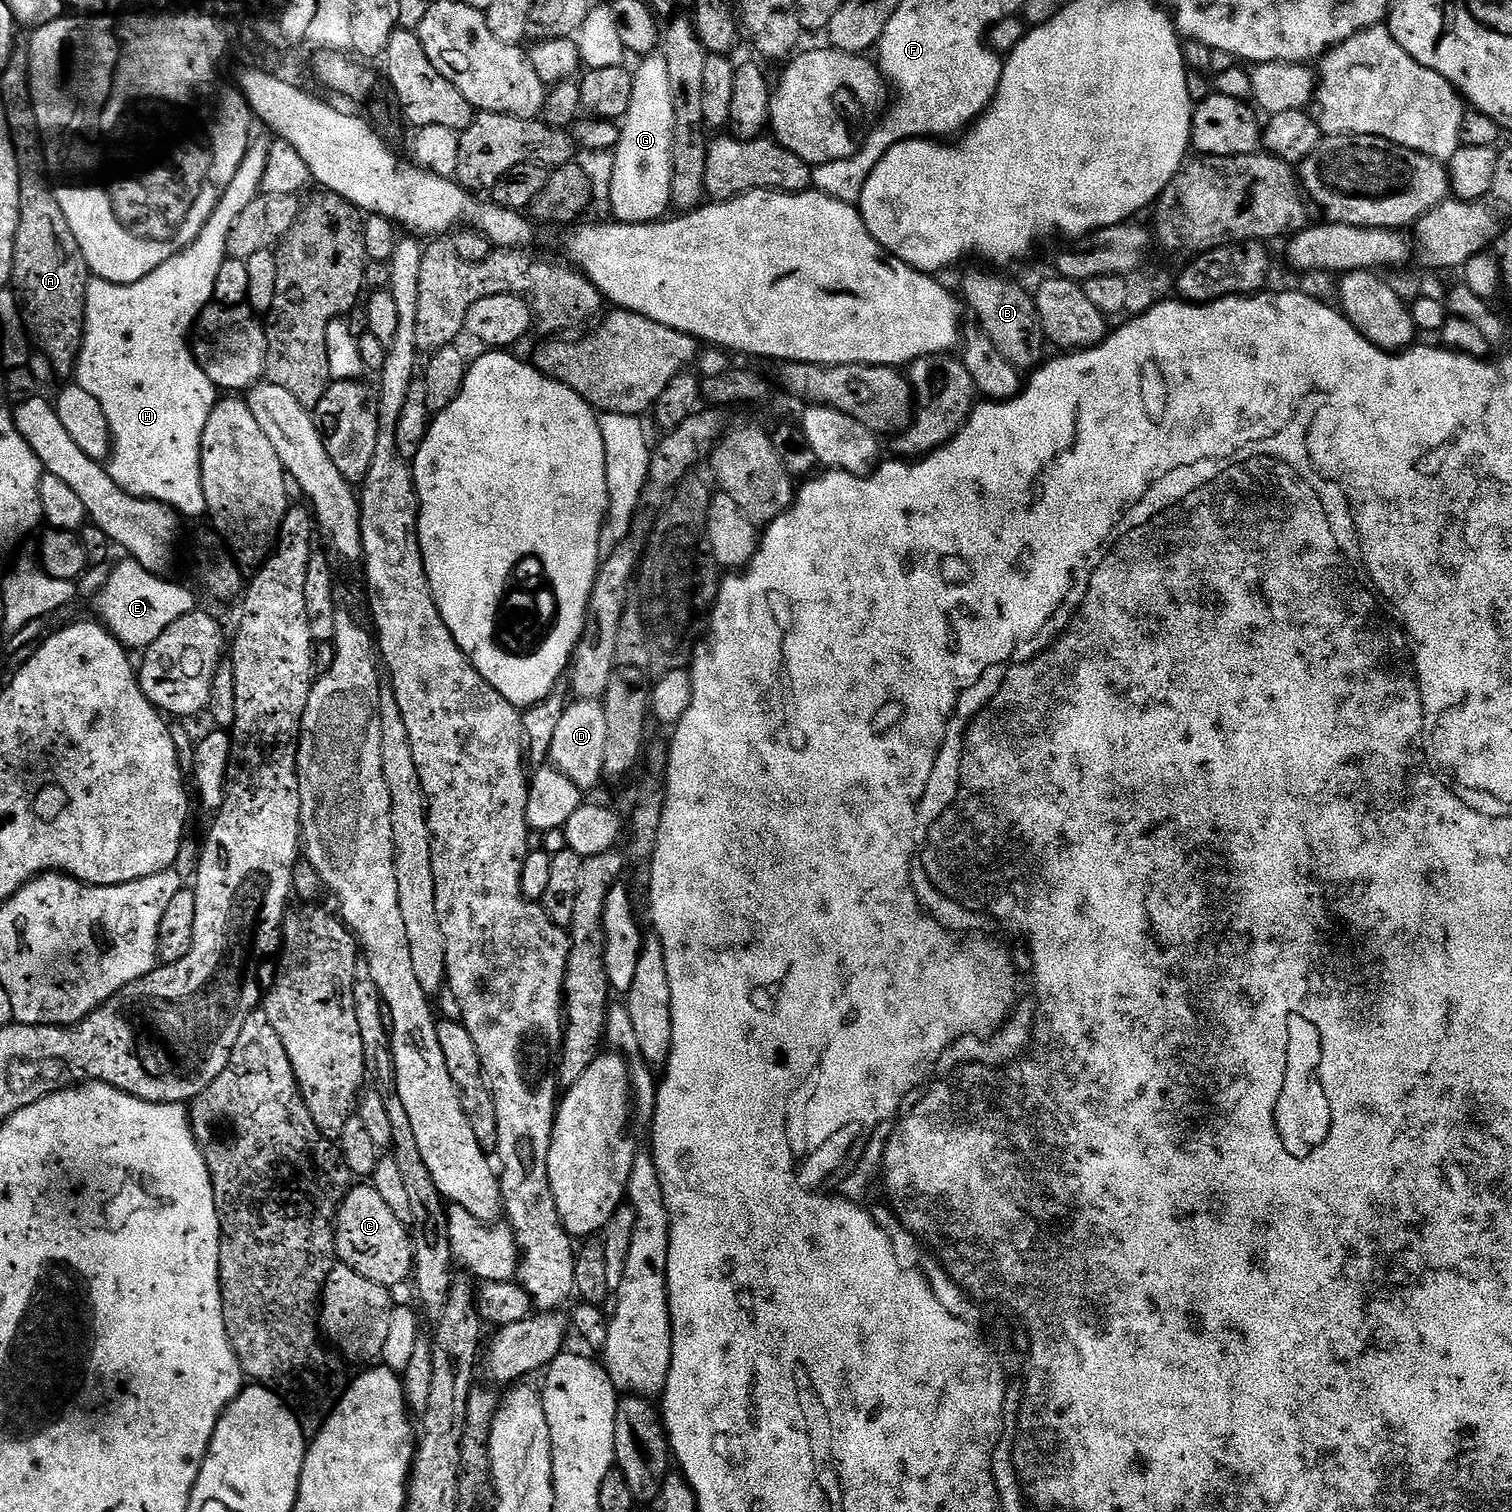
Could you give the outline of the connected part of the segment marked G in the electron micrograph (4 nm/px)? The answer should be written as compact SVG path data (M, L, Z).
M648 54L639 61L640 65L634 68L632 78L632 97L630 98L630 106L627 114L622 118L619 125L620 140L614 149L616 157L612 160L612 181L608 184L608 200L612 203L612 212L617 221L621 224L651 224L663 217L667 208L673 207L672 195L670 194L670 178L672 177L672 139L674 138L674 98L670 98L670 73L666 70L666 62L663 55Z

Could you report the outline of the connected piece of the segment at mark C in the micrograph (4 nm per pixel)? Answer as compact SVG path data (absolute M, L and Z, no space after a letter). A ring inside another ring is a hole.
M360 1182L348 1189L336 1215L337 1259L364 1278L387 1288L407 1281L414 1270L414 1248L409 1229L398 1218L371 1183Z

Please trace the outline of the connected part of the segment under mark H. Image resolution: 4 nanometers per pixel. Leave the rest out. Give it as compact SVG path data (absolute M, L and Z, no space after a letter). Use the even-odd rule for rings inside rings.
M192 250L179 252L177 256L170 258L170 262L162 262L162 266L158 266L158 270L146 274L146 278L133 284L115 284L95 278L89 279L84 299L84 340L80 343L80 354L76 358L74 369L75 383L82 390L86 390L86 394L90 394L90 398L94 398L98 402L98 406L102 408L102 414L106 414L109 434L112 436L111 455L106 461L110 478L114 478L114 482L118 486L122 486L122 490L126 490L126 494L137 496L143 500L156 500L184 518L200 515L203 517L208 511L206 494L202 490L200 451L202 450L202 434L206 430L206 422L218 399L218 389L210 382L210 378L204 372L204 367L196 359L190 340L188 344L188 335L191 334L195 324L197 327L205 309L213 303L214 278L218 278L221 257L219 255L195 256L194 253L195 251Z

